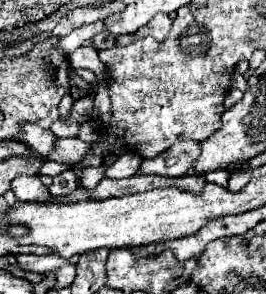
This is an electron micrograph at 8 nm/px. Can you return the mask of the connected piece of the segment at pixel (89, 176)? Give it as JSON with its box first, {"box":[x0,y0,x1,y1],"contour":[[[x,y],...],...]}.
{"box":[81,167,103,189],"contour":[[[97,167],[97,169],[85,169],[83,175],[81,175],[81,187],[93,189],[101,179],[103,179],[103,167]]]}

